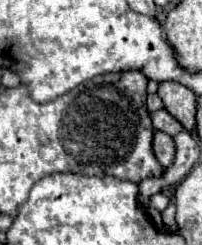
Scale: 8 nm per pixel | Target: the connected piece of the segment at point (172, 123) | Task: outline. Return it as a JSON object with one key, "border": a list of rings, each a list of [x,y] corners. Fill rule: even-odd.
{"border":[[[158,110],[156,114],[150,114],[150,116],[152,116],[152,126],[156,130],[162,130],[162,132],[170,134],[170,136],[176,136],[178,132],[184,130],[184,126],[172,114],[168,114],[166,110]]]}

